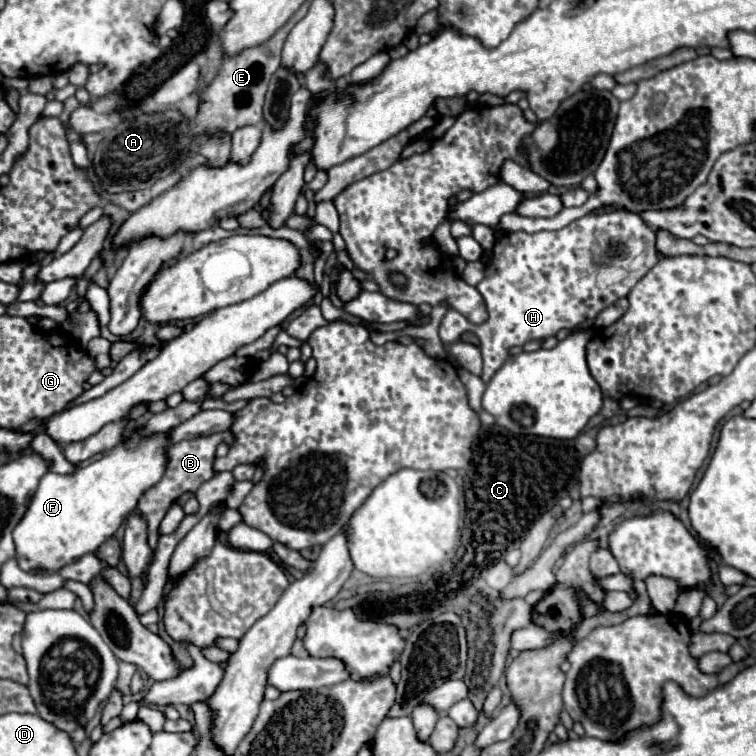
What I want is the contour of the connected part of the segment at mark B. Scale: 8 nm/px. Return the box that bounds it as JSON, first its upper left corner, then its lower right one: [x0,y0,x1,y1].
[138,434,224,548]

